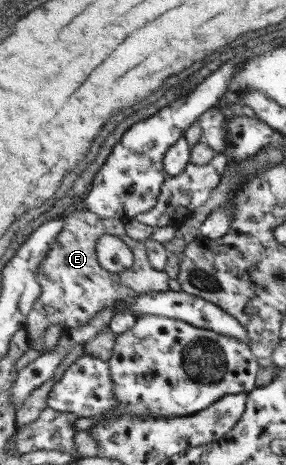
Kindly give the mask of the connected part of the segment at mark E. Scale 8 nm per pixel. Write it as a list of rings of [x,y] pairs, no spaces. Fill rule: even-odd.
[[[88,208],[75,211],[65,217],[66,225],[59,233],[55,244],[39,267],[41,296],[35,301],[35,307],[29,314],[27,332],[31,345],[41,339],[53,325],[65,325],[67,329],[87,326],[91,320],[105,309],[113,309],[128,298],[136,298],[144,292],[169,291],[167,272],[152,267],[148,250],[144,244],[134,238],[128,238],[126,221],[115,218],[103,218]],[[106,234],[127,240],[135,253],[134,265],[125,272],[109,272],[98,259],[98,242]]]

